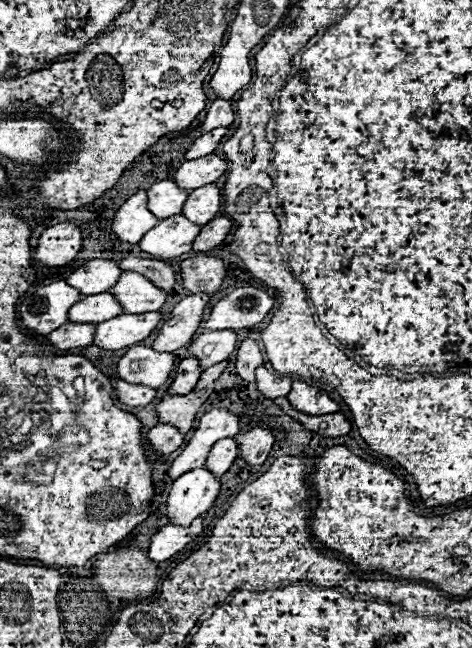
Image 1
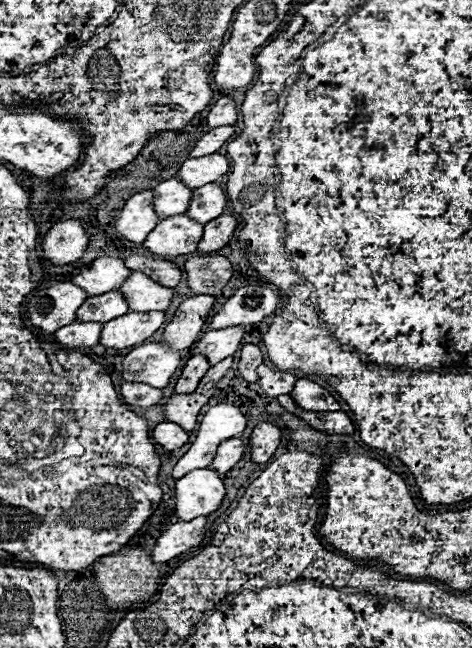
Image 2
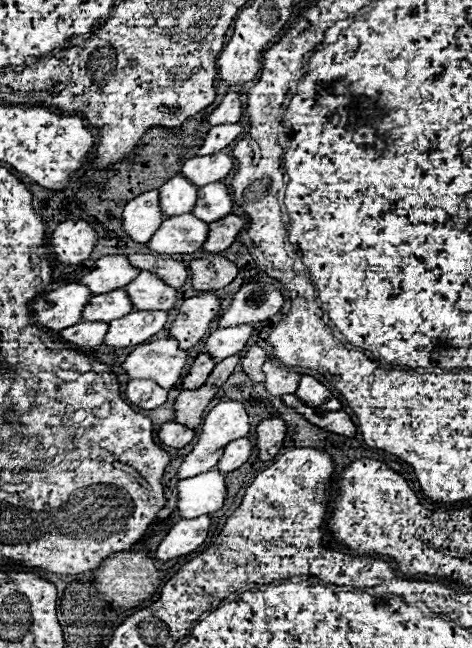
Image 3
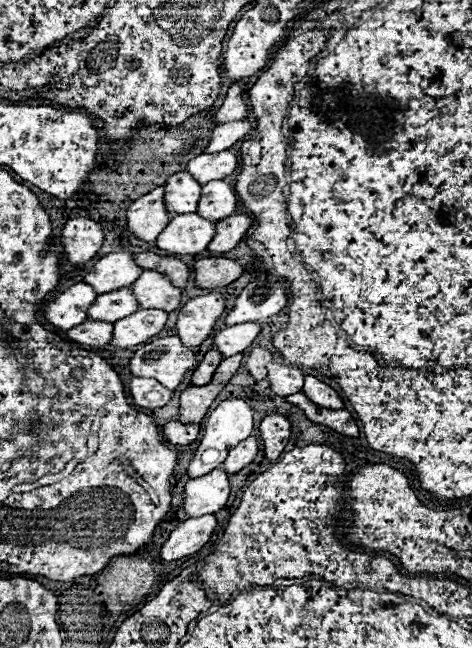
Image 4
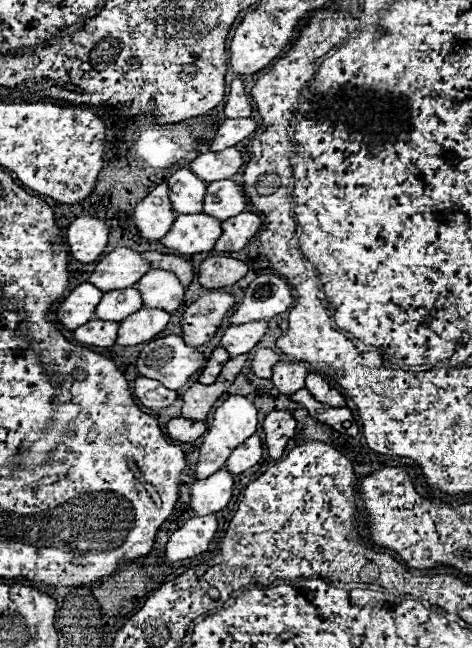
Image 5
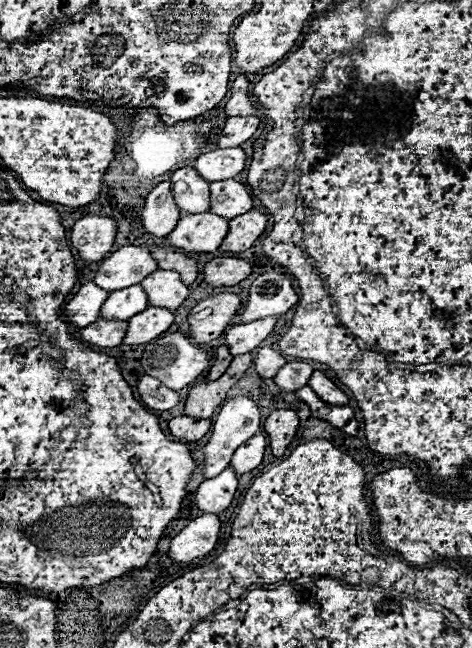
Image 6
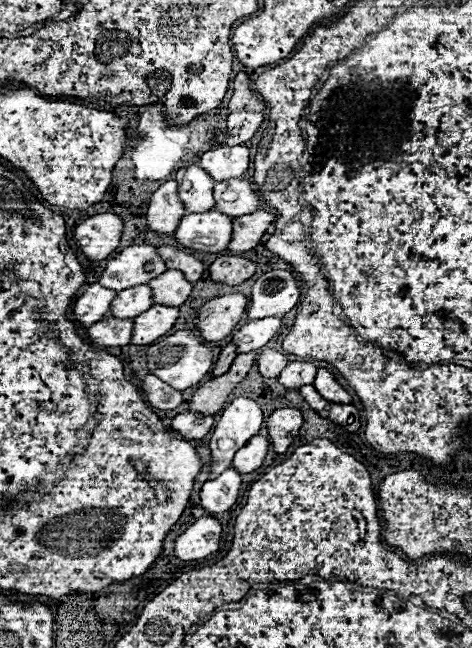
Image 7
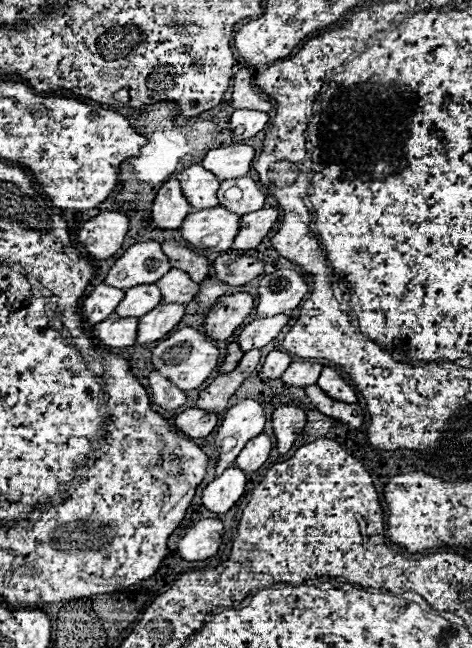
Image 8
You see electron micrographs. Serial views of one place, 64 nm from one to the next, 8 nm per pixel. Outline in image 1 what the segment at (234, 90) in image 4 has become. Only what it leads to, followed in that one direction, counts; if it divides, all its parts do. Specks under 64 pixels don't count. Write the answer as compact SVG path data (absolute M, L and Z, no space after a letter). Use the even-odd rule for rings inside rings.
M216 98L208 110L208 116L204 120L204 132L212 132L220 126L230 126L236 120L236 114L232 110L232 102L230 100L222 100Z

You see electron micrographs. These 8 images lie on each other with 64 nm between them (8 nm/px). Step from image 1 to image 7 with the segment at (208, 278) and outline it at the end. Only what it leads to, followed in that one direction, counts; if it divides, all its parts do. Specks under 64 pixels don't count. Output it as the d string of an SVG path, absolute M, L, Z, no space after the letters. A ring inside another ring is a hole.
M218 256L210 264L210 280L236 286L256 274L256 264L242 256Z

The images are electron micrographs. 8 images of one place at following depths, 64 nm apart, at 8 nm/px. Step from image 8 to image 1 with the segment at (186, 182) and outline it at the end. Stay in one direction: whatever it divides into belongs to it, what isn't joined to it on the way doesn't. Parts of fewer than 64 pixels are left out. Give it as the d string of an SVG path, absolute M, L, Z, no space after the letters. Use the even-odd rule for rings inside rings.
M160 180L148 188L148 208L160 220L172 216L172 212L180 212L186 198L188 190L180 188L174 180Z

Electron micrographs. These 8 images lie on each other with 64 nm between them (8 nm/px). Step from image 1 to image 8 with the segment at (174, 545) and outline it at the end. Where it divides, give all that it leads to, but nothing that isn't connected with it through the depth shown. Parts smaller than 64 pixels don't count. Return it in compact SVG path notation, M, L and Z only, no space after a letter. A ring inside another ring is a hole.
M204 518L194 524L178 544L178 552L188 562L198 562L214 556L222 546L224 526L216 518Z

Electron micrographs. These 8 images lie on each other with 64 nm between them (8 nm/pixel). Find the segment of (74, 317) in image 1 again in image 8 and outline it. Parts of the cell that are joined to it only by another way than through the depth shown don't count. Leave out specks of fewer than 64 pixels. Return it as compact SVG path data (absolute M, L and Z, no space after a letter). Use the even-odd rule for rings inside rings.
M156 284L134 286L124 292L124 300L118 304L116 314L124 316L124 318L140 318L150 308L156 308L156 304L160 304L160 300L162 300L162 294Z

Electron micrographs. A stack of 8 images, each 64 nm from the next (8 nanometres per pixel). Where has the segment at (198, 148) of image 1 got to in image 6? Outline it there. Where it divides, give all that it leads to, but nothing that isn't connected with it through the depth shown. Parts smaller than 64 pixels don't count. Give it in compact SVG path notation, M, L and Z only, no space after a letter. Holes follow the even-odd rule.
M230 116L226 120L226 128L218 142L218 148L232 148L244 144L256 132L260 124L258 116Z

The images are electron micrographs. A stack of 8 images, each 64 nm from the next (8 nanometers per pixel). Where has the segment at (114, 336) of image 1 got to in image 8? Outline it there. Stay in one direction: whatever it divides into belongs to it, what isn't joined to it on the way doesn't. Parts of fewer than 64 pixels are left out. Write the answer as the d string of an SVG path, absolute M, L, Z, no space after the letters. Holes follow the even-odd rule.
M160 304L140 318L136 344L162 340L184 318L184 304Z

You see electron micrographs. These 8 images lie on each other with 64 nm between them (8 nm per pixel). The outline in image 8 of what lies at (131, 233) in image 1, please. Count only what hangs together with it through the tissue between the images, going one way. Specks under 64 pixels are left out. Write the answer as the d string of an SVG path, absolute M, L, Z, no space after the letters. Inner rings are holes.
M174 178L160 188L152 204L152 222L160 230L178 230L190 210L192 208L182 194L180 182Z

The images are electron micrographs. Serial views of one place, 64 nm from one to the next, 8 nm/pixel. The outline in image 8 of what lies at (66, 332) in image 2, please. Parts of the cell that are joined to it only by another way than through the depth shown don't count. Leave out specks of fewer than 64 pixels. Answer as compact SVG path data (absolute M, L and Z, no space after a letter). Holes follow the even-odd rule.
M110 316L108 320L102 320L100 324L94 326L94 336L114 348L124 348L124 346L134 346L136 344L136 334L138 334L138 318L116 318Z

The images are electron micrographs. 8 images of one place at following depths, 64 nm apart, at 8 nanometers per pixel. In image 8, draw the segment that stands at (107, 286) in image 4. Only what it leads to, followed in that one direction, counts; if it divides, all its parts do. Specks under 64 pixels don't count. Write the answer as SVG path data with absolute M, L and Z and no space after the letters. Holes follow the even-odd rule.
M138 242L116 260L104 282L120 290L130 288L132 284L154 284L164 272L170 272L170 268L170 260L162 252L160 242Z

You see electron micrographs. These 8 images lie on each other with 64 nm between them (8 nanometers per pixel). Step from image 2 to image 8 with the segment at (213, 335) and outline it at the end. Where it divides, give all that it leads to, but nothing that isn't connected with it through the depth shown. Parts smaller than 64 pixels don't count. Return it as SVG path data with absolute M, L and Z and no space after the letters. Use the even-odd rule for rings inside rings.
M276 314L270 318L252 320L250 324L244 326L244 330L238 336L240 348L244 352L254 350L254 348L264 348L282 332L282 328L288 324L288 320L290 320L290 316L286 316L286 314Z

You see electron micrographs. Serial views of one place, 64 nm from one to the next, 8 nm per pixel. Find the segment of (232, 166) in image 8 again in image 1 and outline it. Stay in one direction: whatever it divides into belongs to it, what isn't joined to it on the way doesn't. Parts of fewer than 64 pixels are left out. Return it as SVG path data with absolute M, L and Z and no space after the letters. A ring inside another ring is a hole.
M208 154L196 160L186 160L174 174L174 180L176 184L180 184L180 188L192 190L200 188L200 184L216 182L226 172L226 168L226 160L216 154Z

